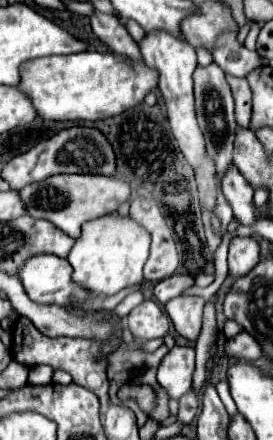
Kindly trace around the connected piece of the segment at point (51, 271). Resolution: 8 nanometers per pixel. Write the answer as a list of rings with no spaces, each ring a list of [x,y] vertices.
[[[56,255],[30,257],[18,269],[18,277],[32,301],[40,301],[44,305],[64,305],[64,309],[92,297],[90,293],[84,293],[70,275],[72,265]]]

